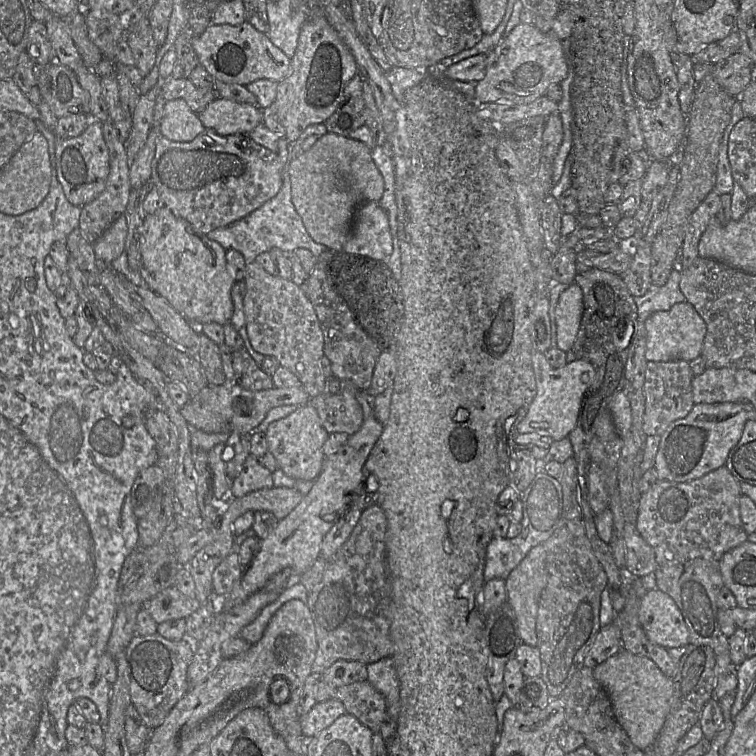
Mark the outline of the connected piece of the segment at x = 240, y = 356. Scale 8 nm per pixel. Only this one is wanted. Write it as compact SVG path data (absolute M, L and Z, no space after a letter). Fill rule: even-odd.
M245 348L232 352L233 383L252 390L268 390L274 387L272 375L267 374Z

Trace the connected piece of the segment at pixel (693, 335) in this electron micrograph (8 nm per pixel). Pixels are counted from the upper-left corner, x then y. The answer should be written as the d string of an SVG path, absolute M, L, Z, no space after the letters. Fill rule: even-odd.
M687 301L675 304L670 310L652 314L645 321L646 351L648 362L691 362L702 353L707 325L696 309Z

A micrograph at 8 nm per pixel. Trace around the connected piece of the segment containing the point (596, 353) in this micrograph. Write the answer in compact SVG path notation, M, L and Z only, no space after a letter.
M598 268L577 273L575 282L583 292L584 309L576 340L572 351L576 360L588 361L595 370L595 378L584 393L584 403L581 405L575 429L569 434L574 456L577 461L581 487L581 504L587 536L593 551L601 563L611 590L624 592L627 597L627 581L629 577L624 569L617 566L610 544L604 542L598 534L595 514L589 504L589 487L587 473L591 463L590 440L592 429L598 413L608 407L609 400L623 390L625 386L626 364L632 345L632 336L637 329L638 310L634 297L629 292L622 275Z

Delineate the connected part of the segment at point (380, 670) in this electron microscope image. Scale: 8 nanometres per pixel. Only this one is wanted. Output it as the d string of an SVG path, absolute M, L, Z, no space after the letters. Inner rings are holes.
M391 657L382 658L367 664L367 680L380 692L387 703L387 719L379 730L380 736L386 740L393 734L399 712L399 681Z

